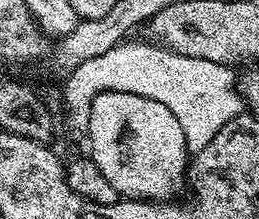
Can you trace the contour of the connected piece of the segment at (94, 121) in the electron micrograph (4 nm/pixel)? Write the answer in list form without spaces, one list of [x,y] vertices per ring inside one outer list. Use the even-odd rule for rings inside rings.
[[[107,91],[106,93],[99,93],[96,97],[92,98],[87,105],[87,133],[89,129],[89,149],[93,161],[99,167],[99,171],[103,171],[107,181],[111,183],[111,187],[115,187],[115,191],[122,198],[136,199],[139,201],[164,201],[168,202],[177,192],[182,188],[183,190],[187,185],[187,166],[191,160],[191,154],[185,148],[185,140],[183,139],[183,127],[179,127],[179,119],[175,119],[175,115],[171,115],[171,111],[163,103],[159,103],[150,97],[143,95],[131,95],[127,91]]]

